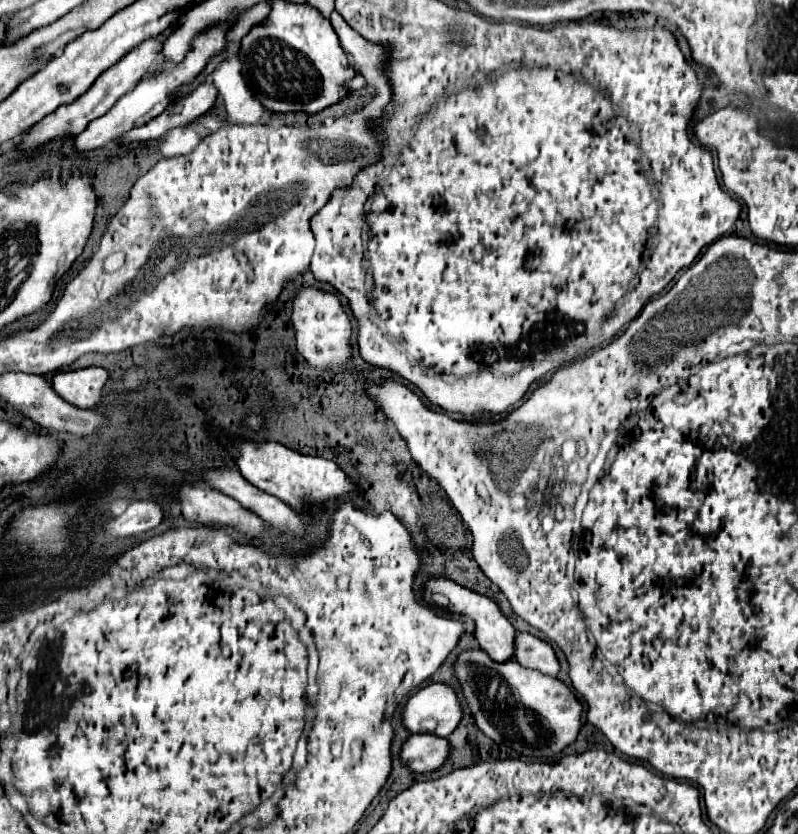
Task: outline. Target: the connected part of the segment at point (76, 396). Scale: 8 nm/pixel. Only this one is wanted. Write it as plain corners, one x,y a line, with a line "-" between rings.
83,368
73,372
59,372
53,376
55,392
79,408
95,408
103,400
103,390
109,384
105,368

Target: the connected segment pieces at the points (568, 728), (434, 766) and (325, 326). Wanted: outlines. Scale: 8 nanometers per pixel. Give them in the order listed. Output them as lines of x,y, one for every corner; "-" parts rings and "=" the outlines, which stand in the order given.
479,648
471,650
471,652
463,652
459,656
459,660
455,664
455,674
463,686
463,694
465,694
467,704
477,720
477,726
491,740
505,744
523,756
533,756
533,758
551,758
551,756
563,752
567,746
571,746
577,740
577,734
581,730
583,706
577,700
577,696
559,678
545,676
537,670
527,670
517,660
509,660
503,664
493,662
=
413,734
401,750
401,760
413,772
433,772
439,770
451,754
451,744
445,738
431,734
=
301,288
293,302
293,328
299,354
315,368
339,368
351,362
351,322
343,312
343,306
333,292
321,292
315,288

